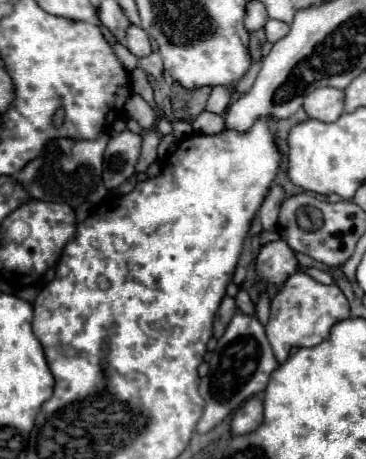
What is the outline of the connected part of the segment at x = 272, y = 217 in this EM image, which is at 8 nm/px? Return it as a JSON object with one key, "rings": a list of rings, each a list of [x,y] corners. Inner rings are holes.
{"rings":[[[274,184],[270,188],[270,192],[268,192],[268,196],[266,196],[260,212],[258,212],[264,230],[276,230],[276,226],[278,226],[278,210],[280,210],[280,204],[282,204],[284,198],[286,198],[284,188],[278,186],[278,184]]]}

